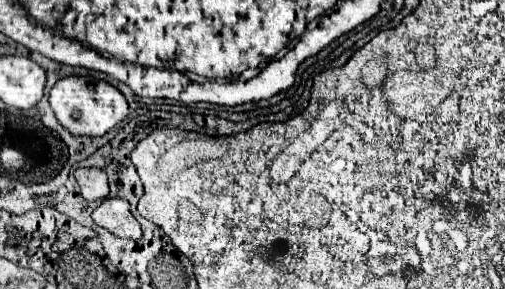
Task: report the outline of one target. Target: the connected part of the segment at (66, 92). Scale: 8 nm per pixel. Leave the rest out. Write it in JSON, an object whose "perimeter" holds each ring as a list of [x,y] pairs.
{"perimeter":[[[69,76],[59,80],[49,92],[49,104],[59,120],[71,134],[79,136],[103,136],[113,126],[117,126],[129,112],[125,96],[111,84],[103,80],[83,78],[83,76]]]}

